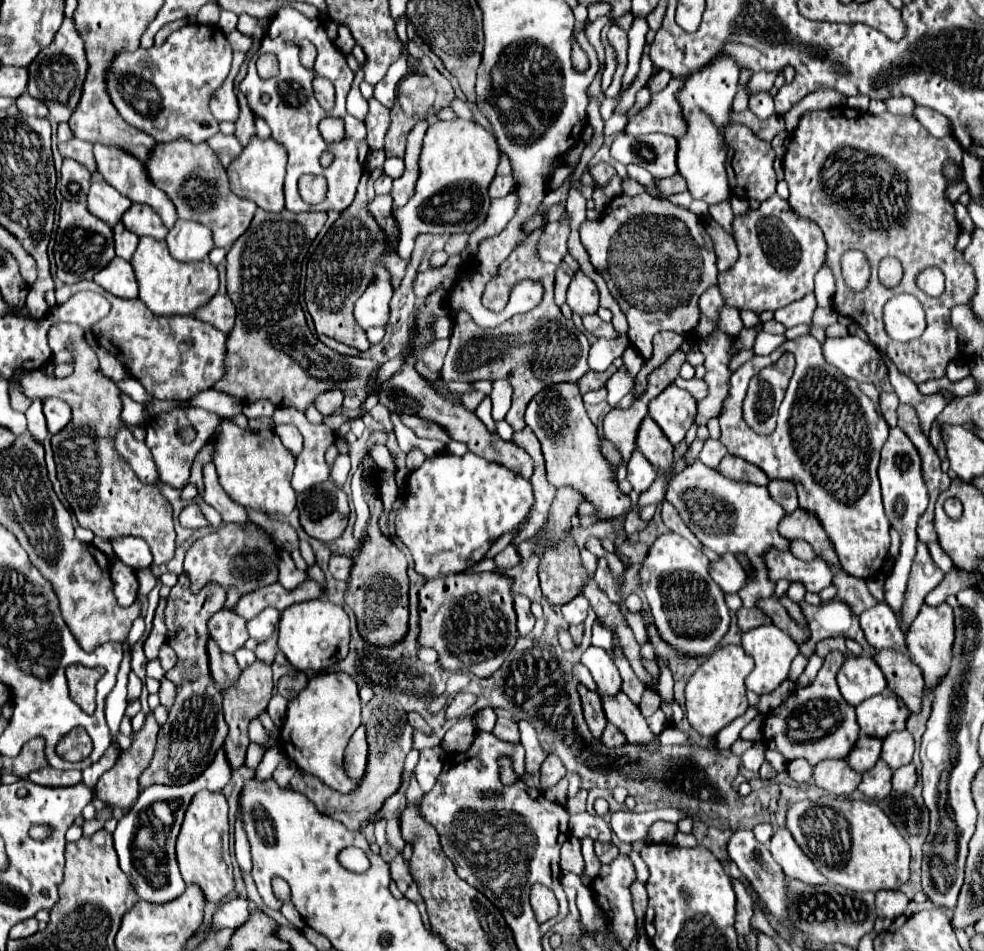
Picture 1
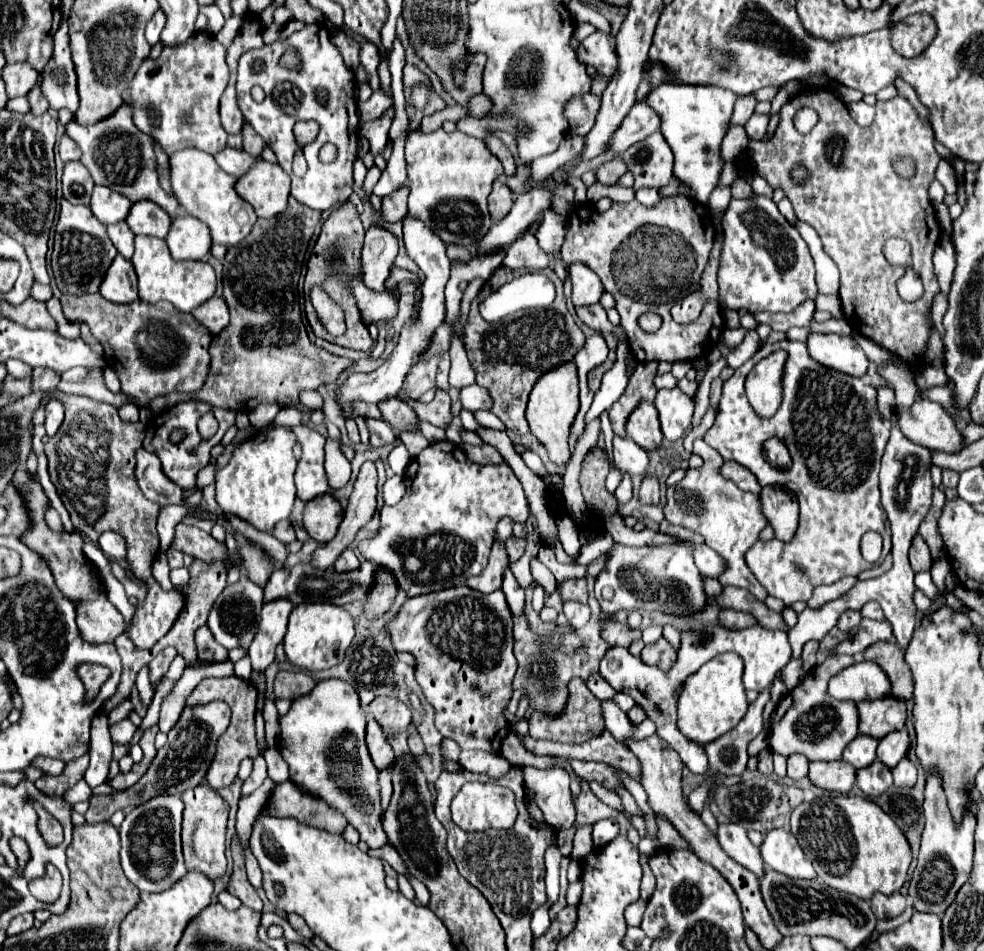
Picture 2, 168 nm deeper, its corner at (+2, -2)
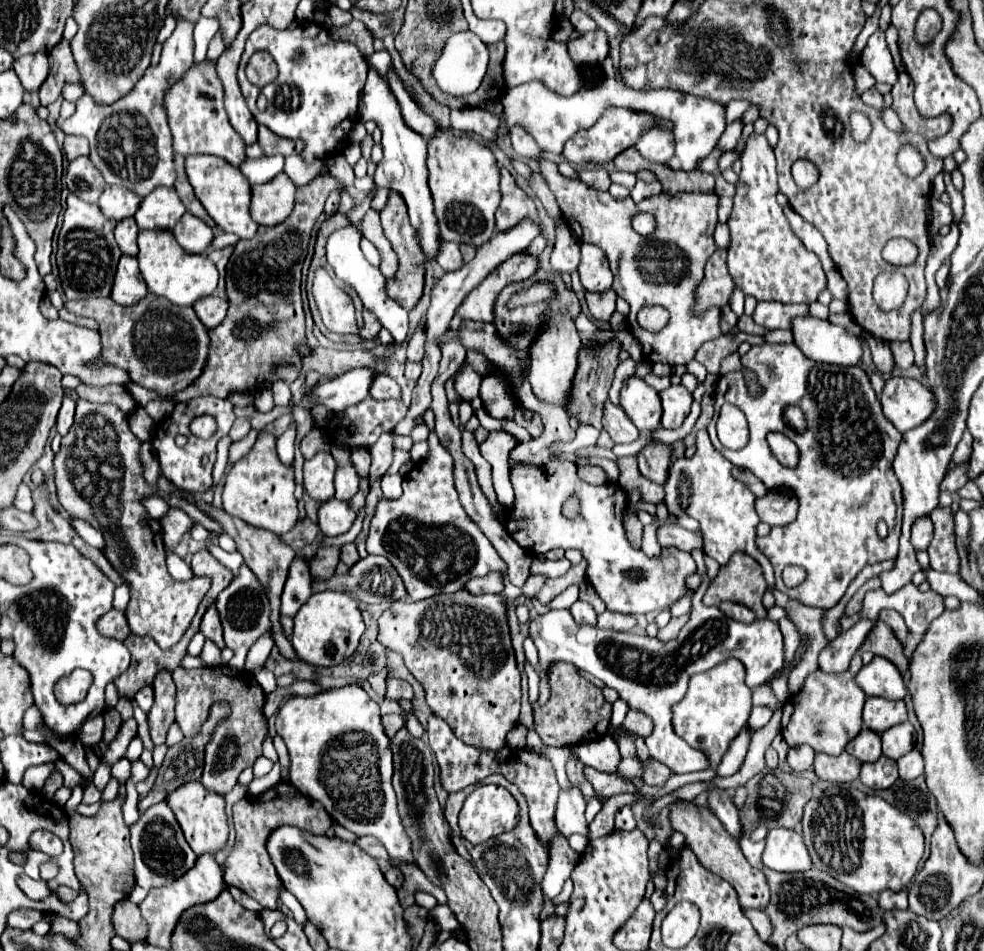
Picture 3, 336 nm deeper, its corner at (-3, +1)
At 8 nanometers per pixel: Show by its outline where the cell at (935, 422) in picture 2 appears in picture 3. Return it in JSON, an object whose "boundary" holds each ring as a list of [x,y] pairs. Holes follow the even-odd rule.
{"boundary":[[[889,377],[879,397],[885,417],[901,431],[909,431],[921,425],[935,409],[935,399],[929,389],[909,377]]]}

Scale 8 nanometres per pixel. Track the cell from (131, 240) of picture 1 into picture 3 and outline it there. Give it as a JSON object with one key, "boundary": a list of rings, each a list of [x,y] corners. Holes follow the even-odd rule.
{"boundary":[[[133,217],[123,219],[123,221],[117,223],[117,227],[115,227],[115,239],[117,239],[117,243],[119,243],[119,247],[121,247],[123,253],[137,255],[137,231],[139,229],[137,229],[137,223],[135,223]]]}

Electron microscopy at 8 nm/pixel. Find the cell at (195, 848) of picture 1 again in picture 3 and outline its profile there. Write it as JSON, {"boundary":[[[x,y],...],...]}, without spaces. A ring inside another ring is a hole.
{"boundary":[[[191,781],[167,793],[165,801],[171,807],[179,827],[183,829],[187,843],[191,845],[191,849],[195,849],[197,855],[203,855],[203,853],[215,855],[219,849],[225,847],[229,829],[227,829],[227,817],[225,817],[225,801],[221,795],[203,789],[201,781]]]}

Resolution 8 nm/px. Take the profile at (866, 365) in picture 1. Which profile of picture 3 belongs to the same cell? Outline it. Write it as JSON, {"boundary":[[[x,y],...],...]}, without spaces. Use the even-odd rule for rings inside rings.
{"boundary":[[[811,315],[795,317],[791,323],[793,343],[801,353],[817,363],[857,365],[861,361],[861,343],[847,329],[831,325]]]}

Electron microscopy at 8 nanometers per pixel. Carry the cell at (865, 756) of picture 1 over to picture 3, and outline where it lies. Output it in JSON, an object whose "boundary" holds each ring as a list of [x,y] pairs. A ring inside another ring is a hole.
{"boundary":[[[863,729],[849,745],[847,751],[857,757],[861,763],[873,763],[881,757],[881,737],[871,731],[871,729]]]}

